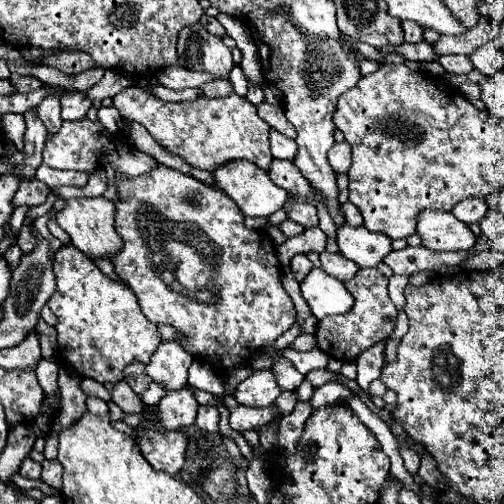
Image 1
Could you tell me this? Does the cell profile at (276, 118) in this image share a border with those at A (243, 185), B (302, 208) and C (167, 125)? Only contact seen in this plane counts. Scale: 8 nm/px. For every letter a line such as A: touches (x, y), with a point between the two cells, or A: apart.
A: apart
B: apart
C: touches (261, 117)

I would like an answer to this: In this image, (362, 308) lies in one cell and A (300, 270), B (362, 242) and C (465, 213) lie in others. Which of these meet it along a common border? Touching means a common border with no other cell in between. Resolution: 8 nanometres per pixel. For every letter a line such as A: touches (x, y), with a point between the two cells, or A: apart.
A: apart
B: touches (368, 267)
C: apart

